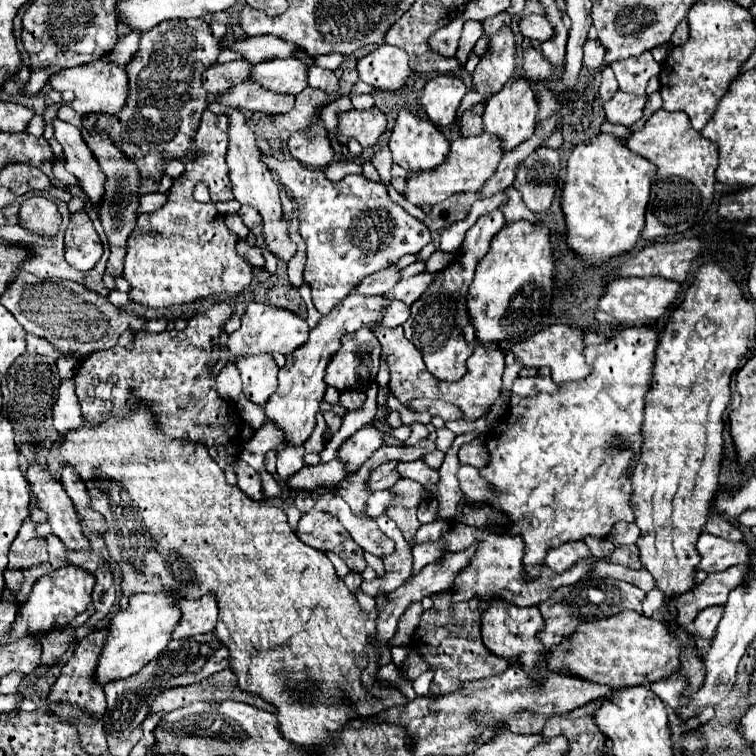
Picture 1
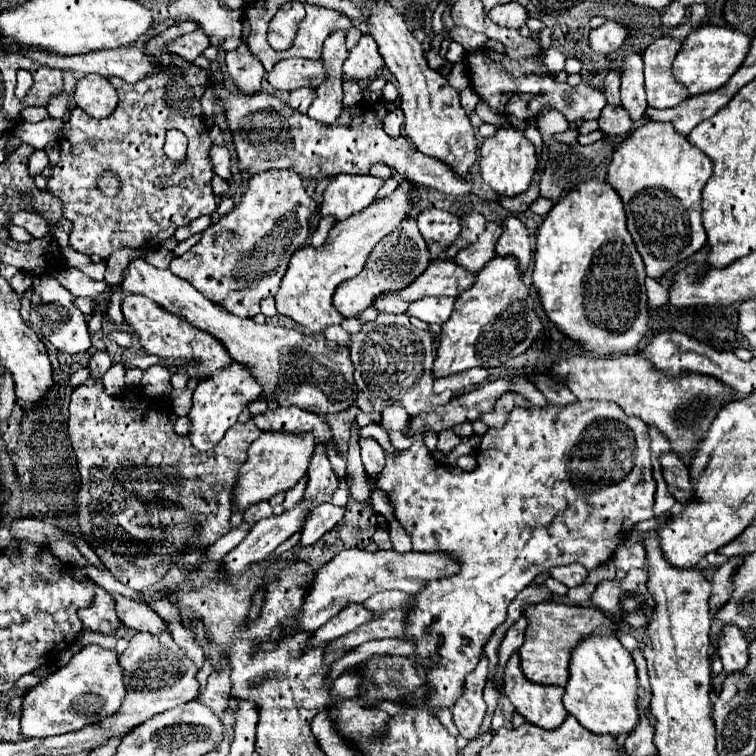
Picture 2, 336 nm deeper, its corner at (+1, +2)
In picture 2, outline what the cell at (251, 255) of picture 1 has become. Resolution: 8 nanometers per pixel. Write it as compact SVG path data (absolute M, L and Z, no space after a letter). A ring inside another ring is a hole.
M271 170L255 174L249 180L249 190L243 192L241 202L233 208L233 212L221 216L219 222L211 224L201 234L201 240L183 256L173 258L169 270L175 276L191 282L211 302L227 308L241 318L253 318L261 312L261 300L277 294L281 278L287 272L289 258L307 244L307 238L311 234L309 218L313 218L313 214L317 214L317 204L305 192L303 182L301 178L297 178L297 174L293 174L291 170Z

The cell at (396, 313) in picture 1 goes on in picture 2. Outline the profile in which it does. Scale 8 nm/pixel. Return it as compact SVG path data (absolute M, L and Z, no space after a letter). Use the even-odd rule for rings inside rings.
M429 296L429 298L421 298L417 302L411 302L407 314L415 316L427 324L443 324L449 320L451 312L453 312L453 298L445 298L445 296Z

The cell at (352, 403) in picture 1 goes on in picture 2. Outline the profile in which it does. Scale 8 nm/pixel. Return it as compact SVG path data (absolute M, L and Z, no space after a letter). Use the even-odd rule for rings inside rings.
M361 438L359 444L361 444L361 458L363 458L365 474L369 476L371 486L375 488L375 480L385 468L385 452L373 438Z

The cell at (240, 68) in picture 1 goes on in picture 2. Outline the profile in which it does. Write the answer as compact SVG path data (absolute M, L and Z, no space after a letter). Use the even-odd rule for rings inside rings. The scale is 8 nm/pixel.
M287 58L277 62L269 72L269 84L275 90L293 92L301 86L321 86L327 80L327 70L321 60Z

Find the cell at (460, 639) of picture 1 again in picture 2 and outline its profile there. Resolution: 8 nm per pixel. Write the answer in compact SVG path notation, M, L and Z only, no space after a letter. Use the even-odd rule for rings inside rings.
M483 656L479 666L475 668L475 672L471 672L467 678L465 694L461 698L457 698L455 706L451 708L453 722L465 740L473 740L479 736L483 718L487 714L487 704L483 700L483 688L487 682L487 668L489 668L489 662Z

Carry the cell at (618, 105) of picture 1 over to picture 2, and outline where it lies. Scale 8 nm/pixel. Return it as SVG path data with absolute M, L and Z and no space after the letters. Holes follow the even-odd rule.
M607 104L599 118L599 130L605 136L621 136L629 134L633 130L633 120L629 118L627 110L623 106L611 106Z

